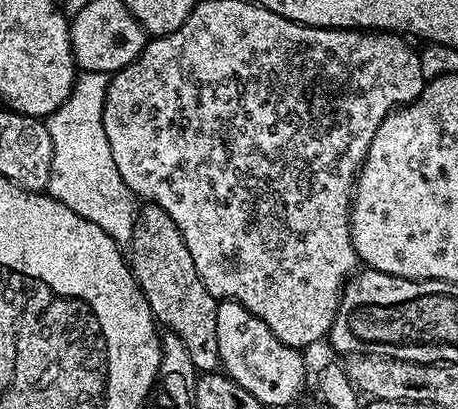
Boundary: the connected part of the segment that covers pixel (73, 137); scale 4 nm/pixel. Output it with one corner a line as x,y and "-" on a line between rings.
82,72
77,75
74,91
45,119
48,136
52,138
52,162
50,179
46,185
51,198
60,200
76,216
92,220
96,228
104,228
108,236
119,244
129,243
139,207
134,206
136,196
124,184
124,176
112,160
112,148
108,148
108,136
104,136
102,109
110,78
100,72

